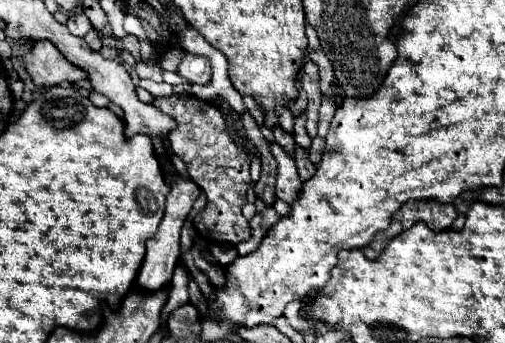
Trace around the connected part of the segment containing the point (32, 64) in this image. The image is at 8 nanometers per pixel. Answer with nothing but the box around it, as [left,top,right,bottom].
[23,41,87,87]

